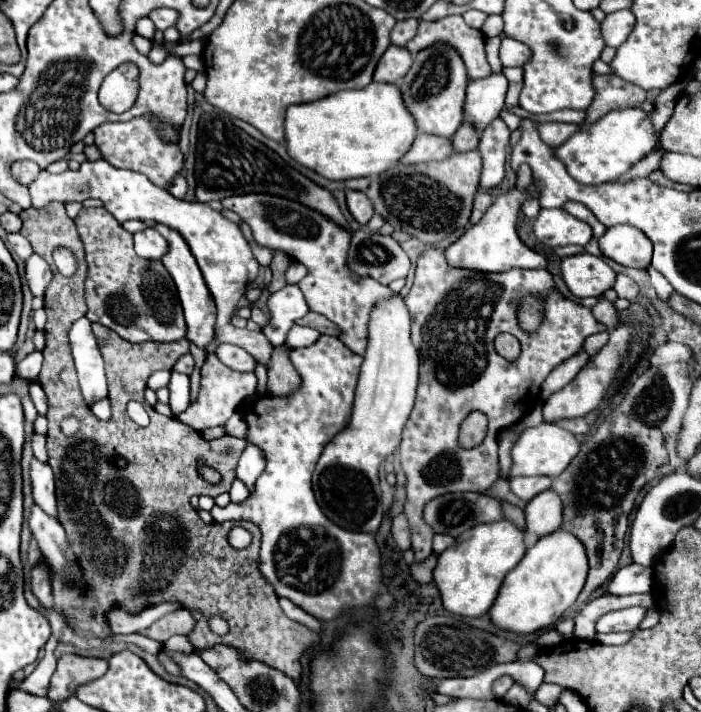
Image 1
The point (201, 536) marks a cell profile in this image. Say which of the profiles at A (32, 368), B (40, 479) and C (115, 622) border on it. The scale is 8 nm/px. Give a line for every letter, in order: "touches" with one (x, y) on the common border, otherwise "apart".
A: touches (41, 364)
B: touches (55, 489)
C: touches (136, 611)

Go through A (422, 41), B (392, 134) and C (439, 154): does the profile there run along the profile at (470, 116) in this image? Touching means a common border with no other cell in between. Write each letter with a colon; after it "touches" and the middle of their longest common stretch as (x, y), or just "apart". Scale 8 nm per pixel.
A: touches (480, 79)
B: apart
C: apart

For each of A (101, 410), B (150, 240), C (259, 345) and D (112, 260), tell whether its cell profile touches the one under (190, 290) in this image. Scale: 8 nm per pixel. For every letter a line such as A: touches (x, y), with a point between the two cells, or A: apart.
A: apart
B: touches (166, 242)
C: touches (198, 266)
D: touches (178, 297)

